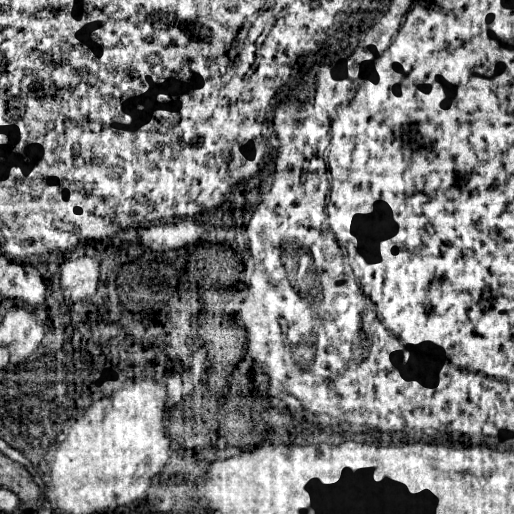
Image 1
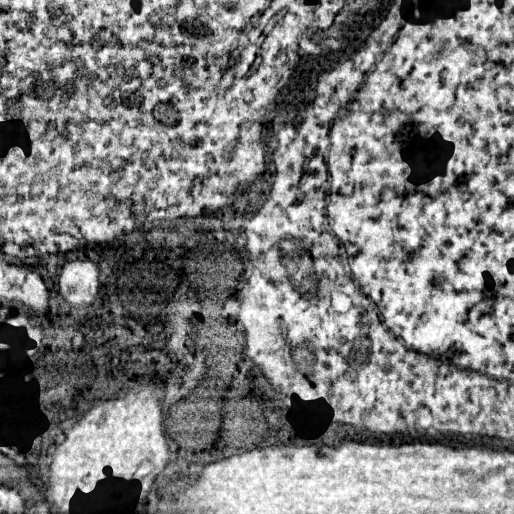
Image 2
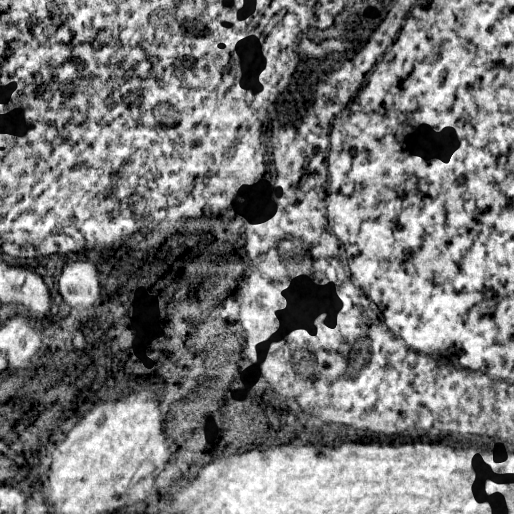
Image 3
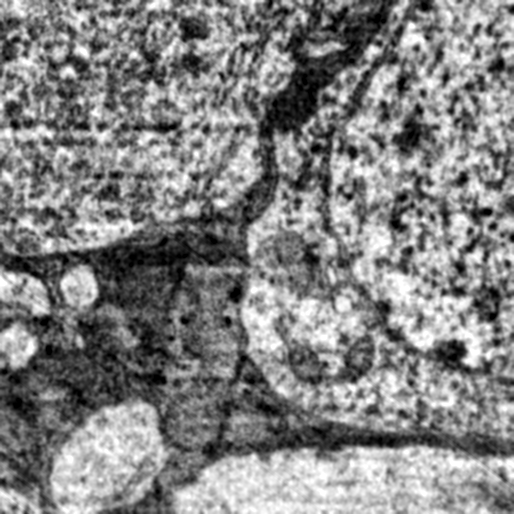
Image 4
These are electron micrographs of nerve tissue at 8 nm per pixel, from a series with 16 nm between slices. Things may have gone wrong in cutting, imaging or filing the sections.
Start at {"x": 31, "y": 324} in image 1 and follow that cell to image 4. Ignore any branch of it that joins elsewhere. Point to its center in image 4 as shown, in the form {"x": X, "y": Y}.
{"x": 19, "y": 344}

